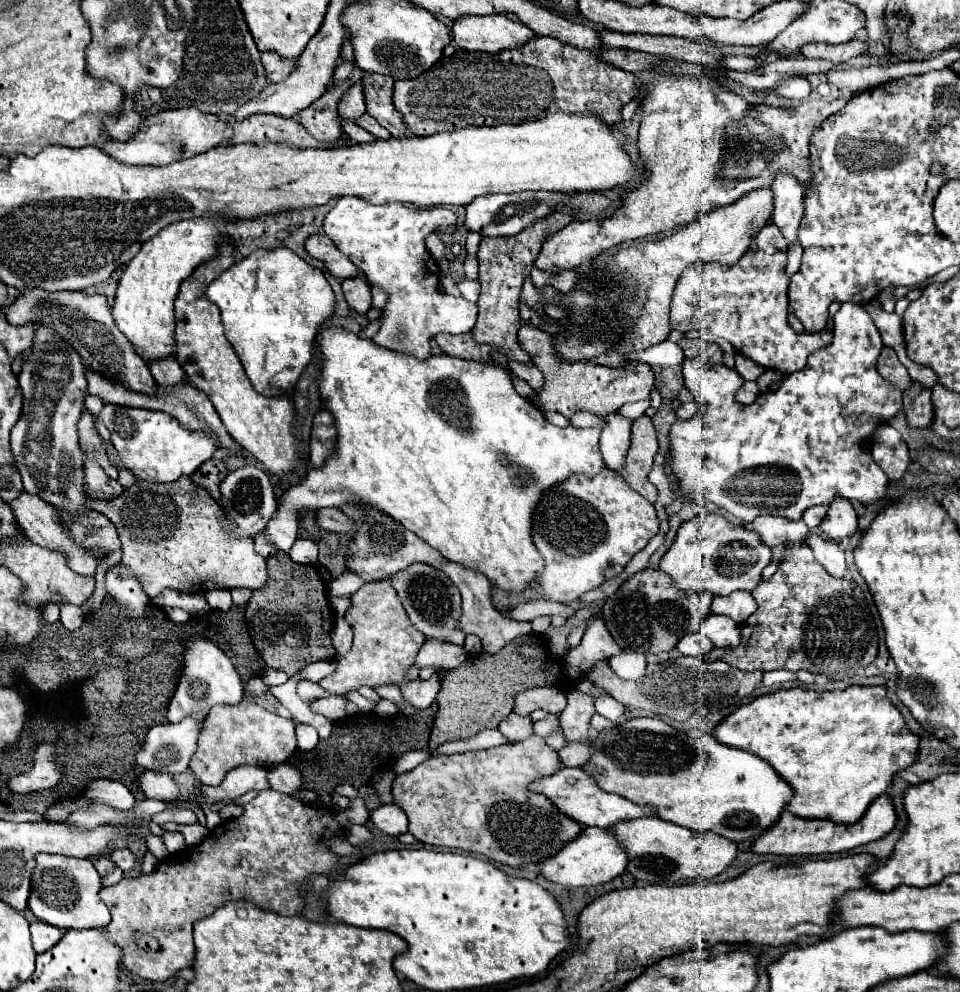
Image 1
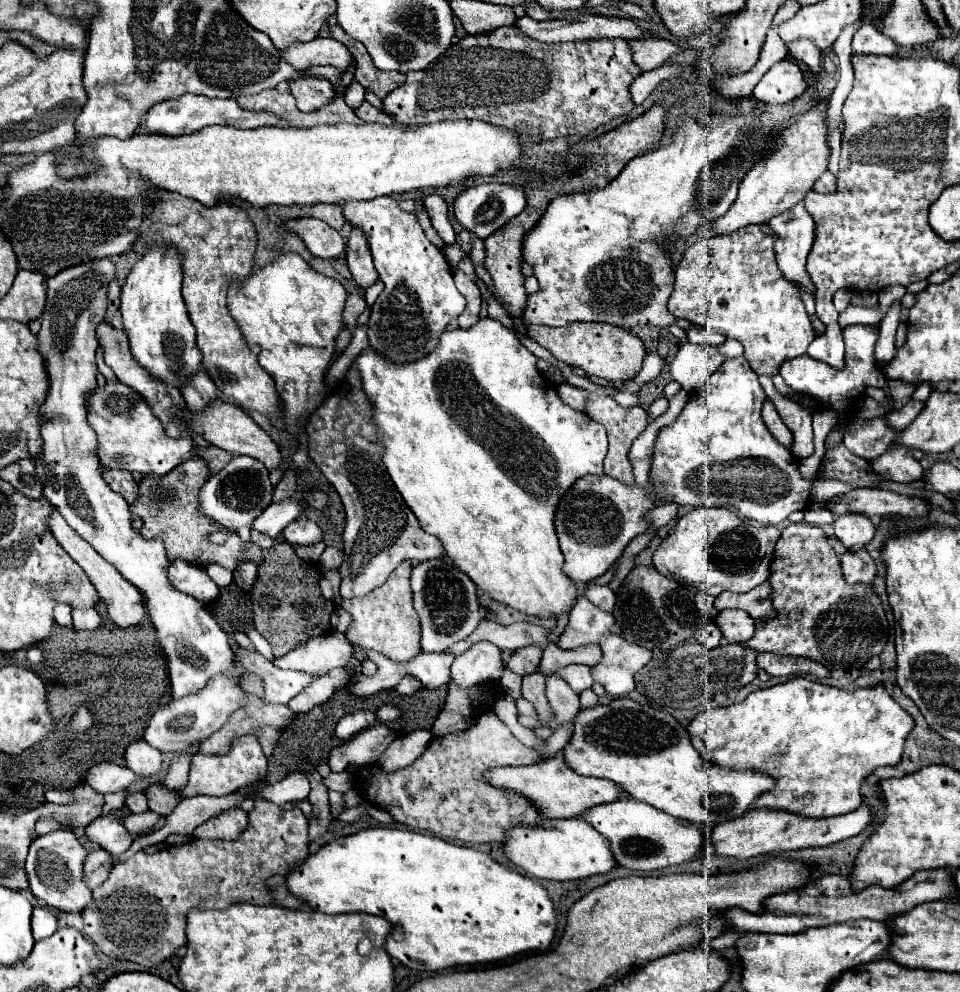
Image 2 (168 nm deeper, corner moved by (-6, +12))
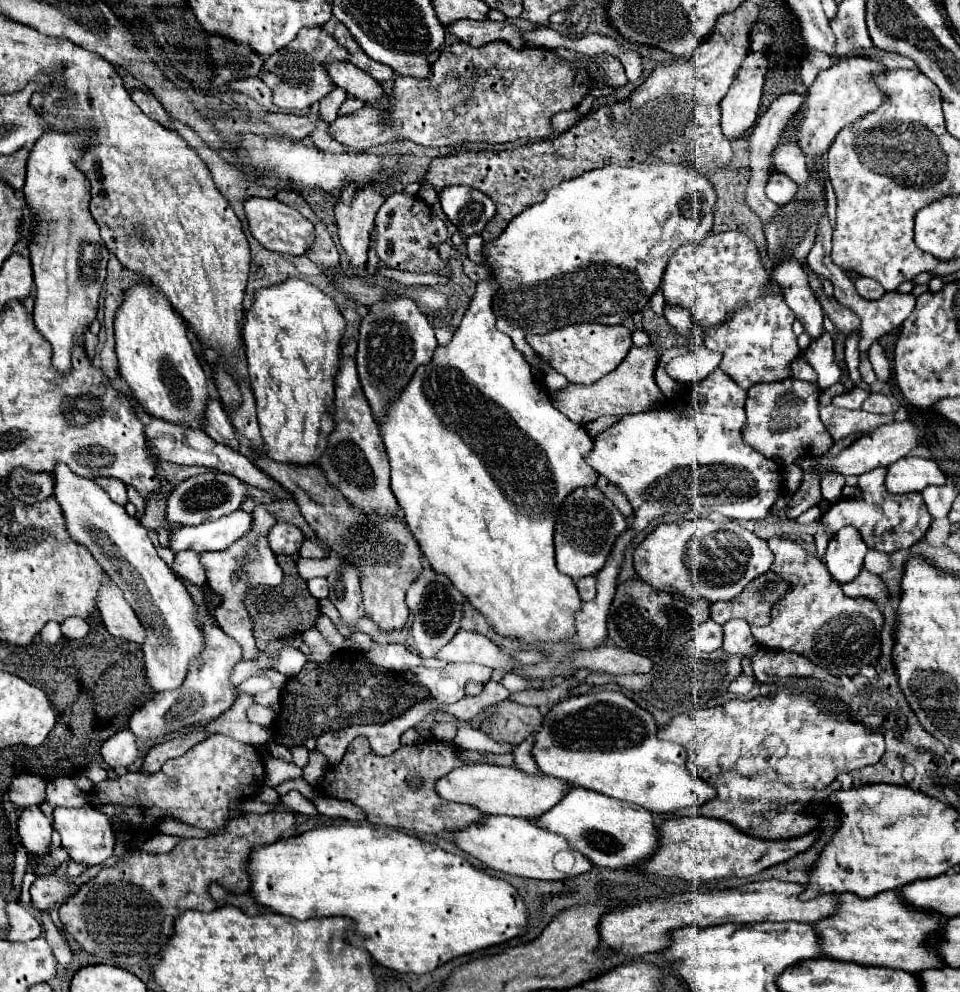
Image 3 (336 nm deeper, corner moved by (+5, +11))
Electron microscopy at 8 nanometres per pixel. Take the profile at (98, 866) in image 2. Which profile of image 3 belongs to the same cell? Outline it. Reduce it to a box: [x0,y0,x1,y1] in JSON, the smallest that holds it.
[31,873,79,911]

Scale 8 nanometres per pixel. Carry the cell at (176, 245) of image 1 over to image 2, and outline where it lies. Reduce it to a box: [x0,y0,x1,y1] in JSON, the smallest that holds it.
[120,246,202,388]

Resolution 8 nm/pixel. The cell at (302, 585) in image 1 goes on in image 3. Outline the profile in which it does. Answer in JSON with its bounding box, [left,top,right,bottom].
[245,555,319,651]

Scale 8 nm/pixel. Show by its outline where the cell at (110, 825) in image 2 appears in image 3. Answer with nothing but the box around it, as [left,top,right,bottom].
[53,807,115,865]

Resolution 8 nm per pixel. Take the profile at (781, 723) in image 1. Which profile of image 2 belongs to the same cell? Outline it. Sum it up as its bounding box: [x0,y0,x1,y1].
[688,676,912,818]

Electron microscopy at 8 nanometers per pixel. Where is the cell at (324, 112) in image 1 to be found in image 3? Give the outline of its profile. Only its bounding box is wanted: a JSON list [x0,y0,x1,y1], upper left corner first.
[263,27,349,109]

